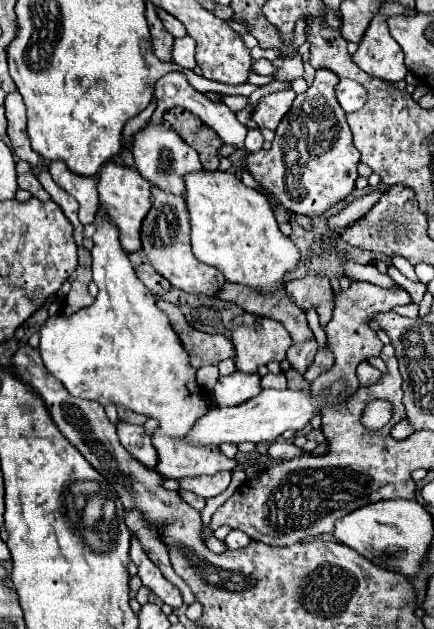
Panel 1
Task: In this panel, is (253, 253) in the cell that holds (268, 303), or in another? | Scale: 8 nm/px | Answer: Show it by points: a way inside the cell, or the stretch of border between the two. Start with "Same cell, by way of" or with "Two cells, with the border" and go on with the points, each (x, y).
Two cells, with the border (227, 281), (232, 284), (247, 286), (250, 290), (255, 290), (260, 294), (273, 294), (283, 287)

